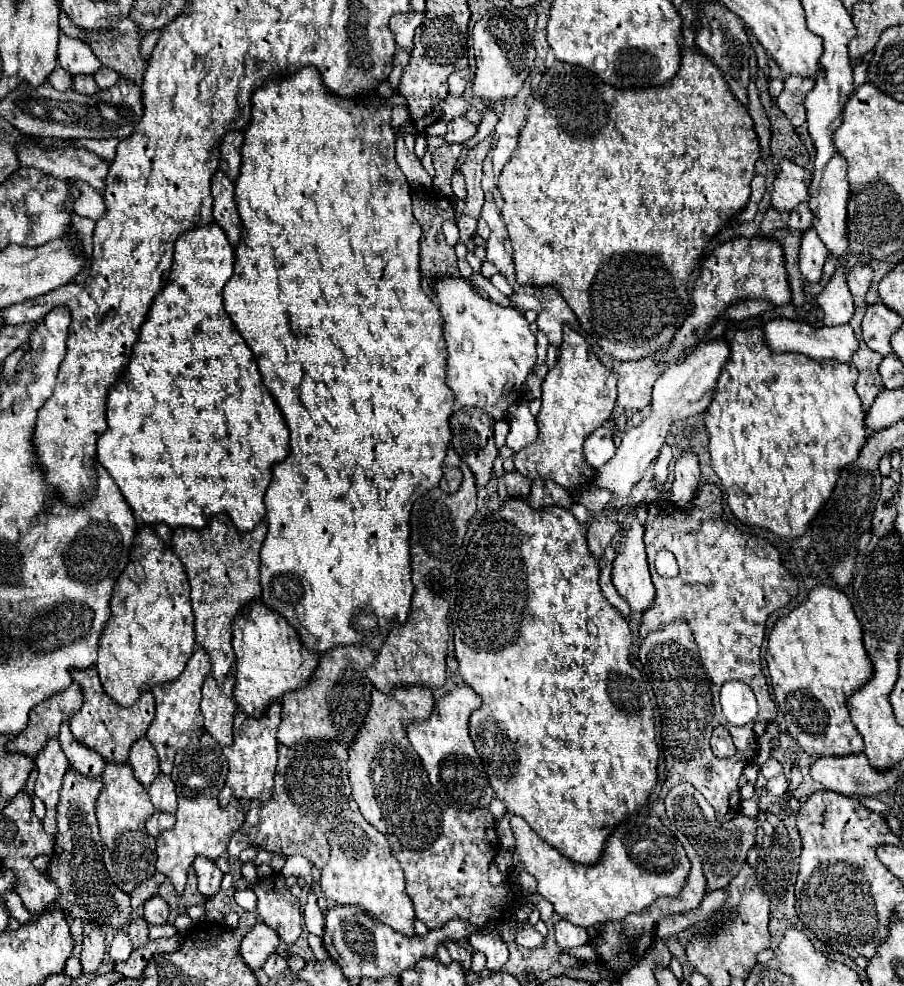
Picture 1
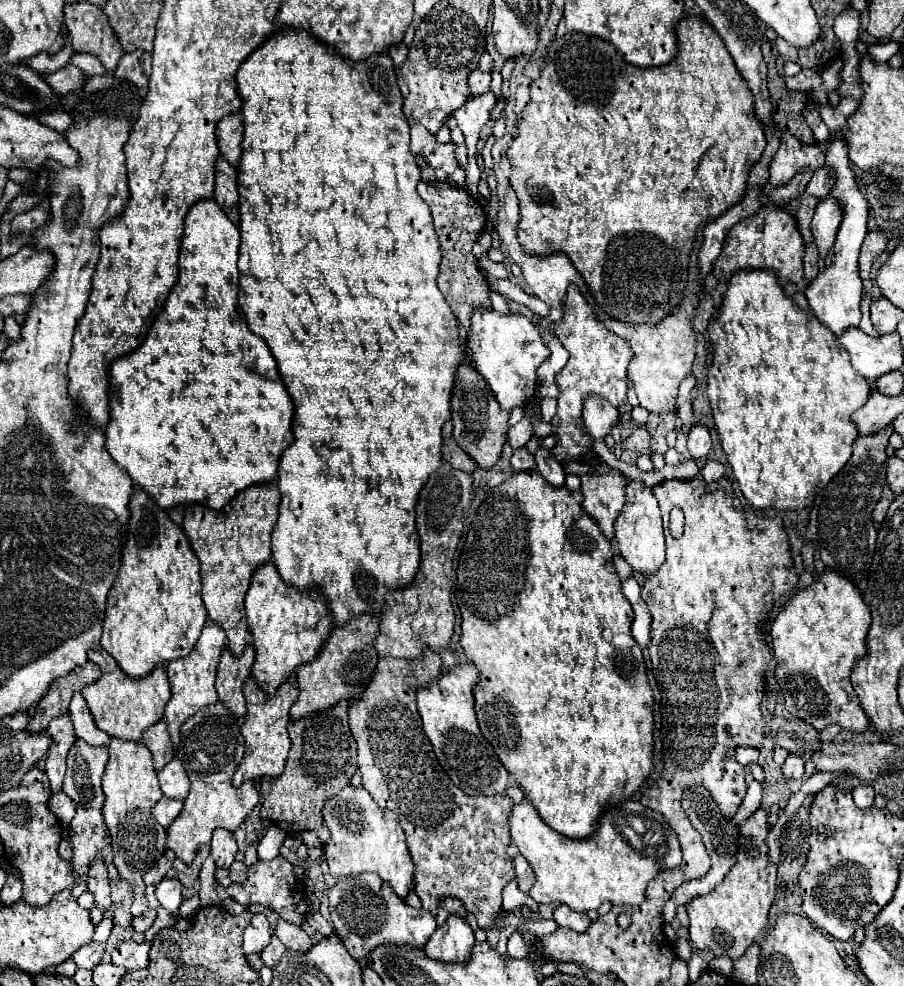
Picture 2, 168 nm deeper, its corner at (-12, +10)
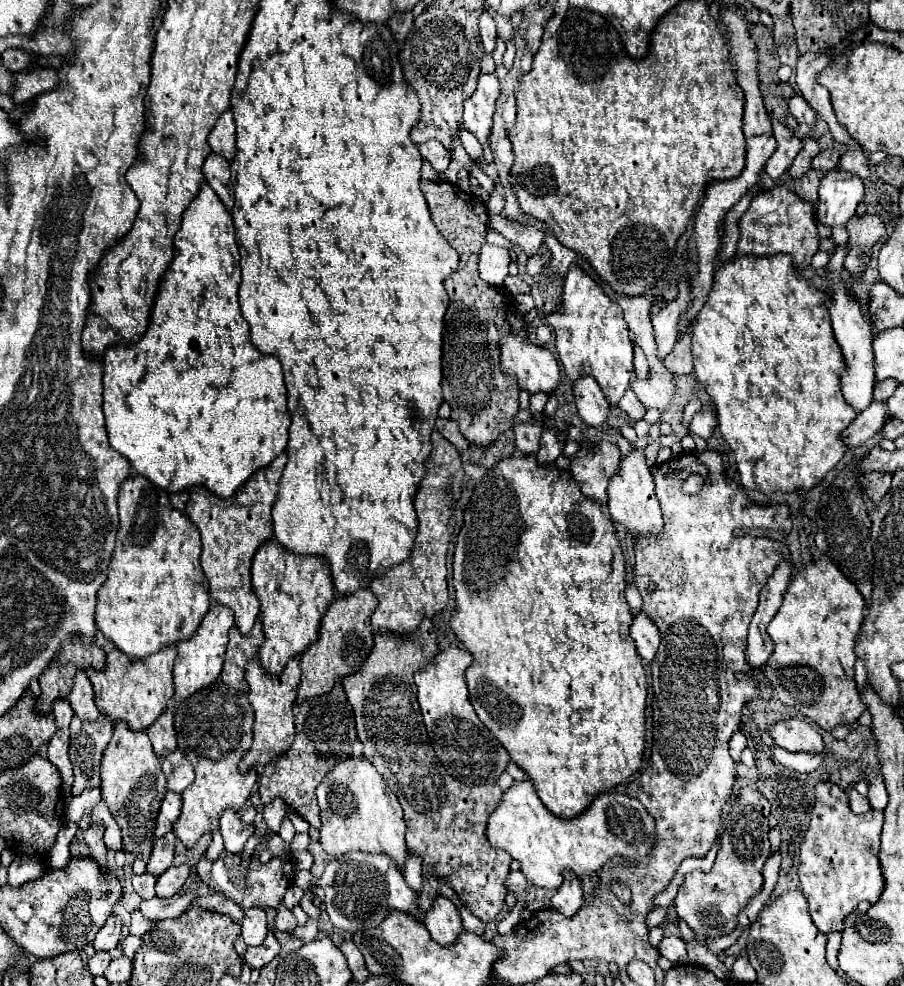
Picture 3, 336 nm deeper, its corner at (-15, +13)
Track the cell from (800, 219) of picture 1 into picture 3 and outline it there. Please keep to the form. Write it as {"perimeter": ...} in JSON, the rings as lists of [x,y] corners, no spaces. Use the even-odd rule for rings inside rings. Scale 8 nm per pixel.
{"perimeter":[[[824,149],[816,155],[812,165],[820,171],[832,171],[832,169],[838,167],[838,161],[840,161],[840,151],[838,149]]]}

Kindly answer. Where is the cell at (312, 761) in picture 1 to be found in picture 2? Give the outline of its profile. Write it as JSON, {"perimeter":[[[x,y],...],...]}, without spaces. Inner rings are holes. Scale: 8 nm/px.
{"perimeter":[[[347,706],[301,718],[289,724],[291,752],[285,770],[277,778],[263,778],[259,792],[263,798],[261,818],[279,826],[287,836],[297,836],[303,830],[313,830],[323,844],[329,842],[329,828],[323,822],[323,804],[329,796],[341,792],[357,772],[357,746],[347,724]]]}

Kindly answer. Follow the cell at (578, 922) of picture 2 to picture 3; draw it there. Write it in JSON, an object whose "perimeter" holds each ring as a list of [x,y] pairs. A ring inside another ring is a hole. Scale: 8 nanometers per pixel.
{"perimeter":[[[564,873],[564,881],[560,889],[552,895],[550,903],[566,917],[576,915],[576,911],[582,907],[582,885],[576,873]]]}

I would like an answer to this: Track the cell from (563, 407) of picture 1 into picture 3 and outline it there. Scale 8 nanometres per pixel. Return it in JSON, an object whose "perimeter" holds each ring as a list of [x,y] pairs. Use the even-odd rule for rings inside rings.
{"perimeter":[[[570,265],[566,273],[562,301],[564,309],[560,313],[548,315],[546,321],[556,331],[556,349],[560,353],[566,377],[574,381],[576,377],[592,375],[598,381],[602,393],[612,395],[612,405],[616,405],[628,389],[630,377],[634,373],[632,339],[628,325],[624,325],[620,305],[616,305],[604,293],[604,289],[578,265]]]}

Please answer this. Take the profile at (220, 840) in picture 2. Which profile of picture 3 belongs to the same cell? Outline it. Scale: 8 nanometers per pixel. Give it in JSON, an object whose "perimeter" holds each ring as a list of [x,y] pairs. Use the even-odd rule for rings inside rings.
{"perimeter":[[[226,809],[220,819],[220,833],[224,837],[224,849],[228,853],[242,853],[248,837],[254,835],[254,825],[240,819],[242,815],[234,809]]]}

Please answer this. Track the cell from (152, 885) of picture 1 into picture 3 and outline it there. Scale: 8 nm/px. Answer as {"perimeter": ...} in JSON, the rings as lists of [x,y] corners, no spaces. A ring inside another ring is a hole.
{"perimeter":[[[166,833],[164,837],[154,841],[154,847],[152,847],[152,853],[150,853],[150,861],[148,861],[148,873],[162,875],[172,865],[174,841],[176,841],[174,833]]]}

